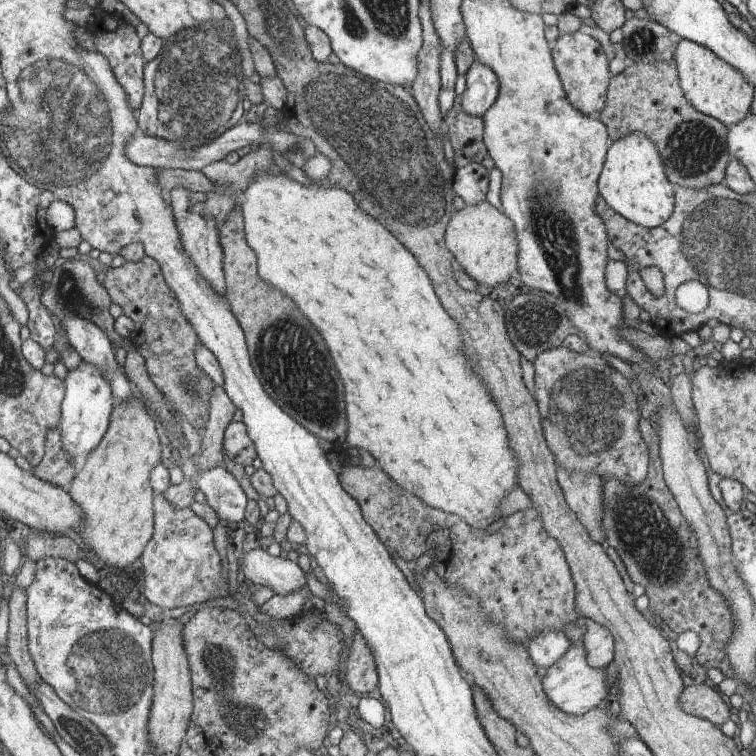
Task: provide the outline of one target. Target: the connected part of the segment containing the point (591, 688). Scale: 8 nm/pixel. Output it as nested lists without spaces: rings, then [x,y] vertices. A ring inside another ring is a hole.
[[[581,642],[572,643],[569,652],[556,665],[550,668],[547,676],[541,680],[545,696],[566,715],[581,716],[591,709],[607,703],[613,696],[615,687],[606,687],[606,669],[590,667],[585,659]]]

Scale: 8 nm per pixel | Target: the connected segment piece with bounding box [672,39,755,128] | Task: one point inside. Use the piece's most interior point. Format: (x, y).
(715, 88)

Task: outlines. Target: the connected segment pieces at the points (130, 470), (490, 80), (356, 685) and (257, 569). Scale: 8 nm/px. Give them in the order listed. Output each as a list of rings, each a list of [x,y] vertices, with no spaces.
[[[137,395],[128,403],[114,404],[111,420],[101,444],[83,461],[78,477],[74,478],[73,486],[68,488],[68,494],[73,502],[81,508],[83,523],[79,526],[79,534],[92,552],[98,555],[99,560],[106,567],[124,571],[140,558],[144,546],[149,545],[154,526],[154,508],[152,508],[152,480],[148,478],[151,471],[160,463],[160,454],[164,449],[158,440],[156,424],[152,416],[144,410],[144,401]]]
[[[474,60],[466,76],[466,90],[461,96],[463,110],[469,116],[484,117],[500,96],[500,80],[488,67]]]
[[[359,631],[356,632],[354,643],[344,658],[341,674],[346,677],[350,689],[356,695],[370,694],[378,687],[379,677],[372,652]]]
[[[261,548],[249,551],[241,559],[241,579],[246,583],[271,588],[274,595],[288,596],[307,586],[305,573],[284,554],[271,556]]]

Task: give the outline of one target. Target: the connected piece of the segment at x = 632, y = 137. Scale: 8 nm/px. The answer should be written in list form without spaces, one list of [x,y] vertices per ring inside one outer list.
[[[631,133],[622,137],[610,146],[605,159],[597,183],[600,198],[633,224],[648,229],[660,227],[669,221],[674,210],[674,194],[666,180],[668,172],[665,168],[660,151],[644,134]]]

